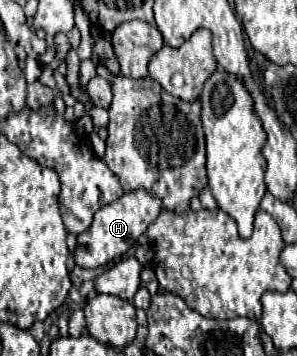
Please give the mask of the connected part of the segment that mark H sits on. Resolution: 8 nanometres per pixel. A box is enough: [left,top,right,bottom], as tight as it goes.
[73,188,161,268]

